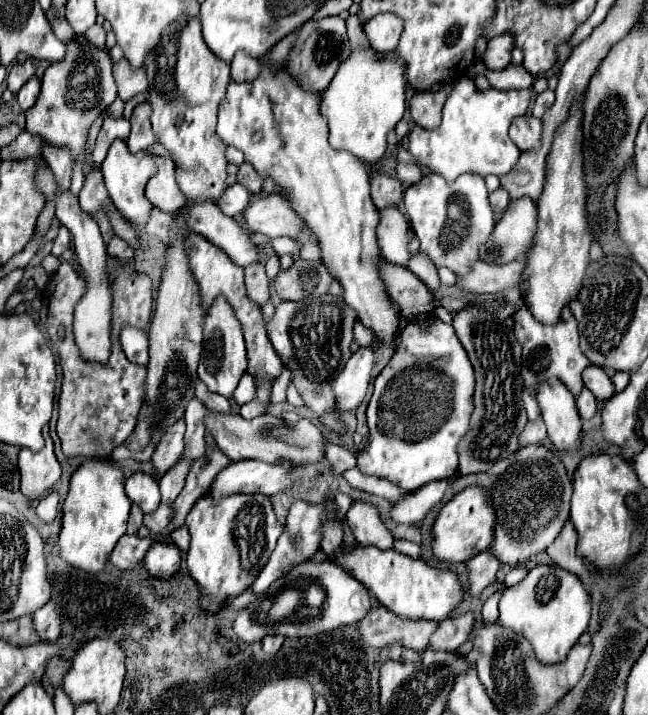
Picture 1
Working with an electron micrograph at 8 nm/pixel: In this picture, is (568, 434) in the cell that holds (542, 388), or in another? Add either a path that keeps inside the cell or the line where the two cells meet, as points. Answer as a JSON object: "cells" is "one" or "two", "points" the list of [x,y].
{"cells":"one","points":[[569,431]]}

